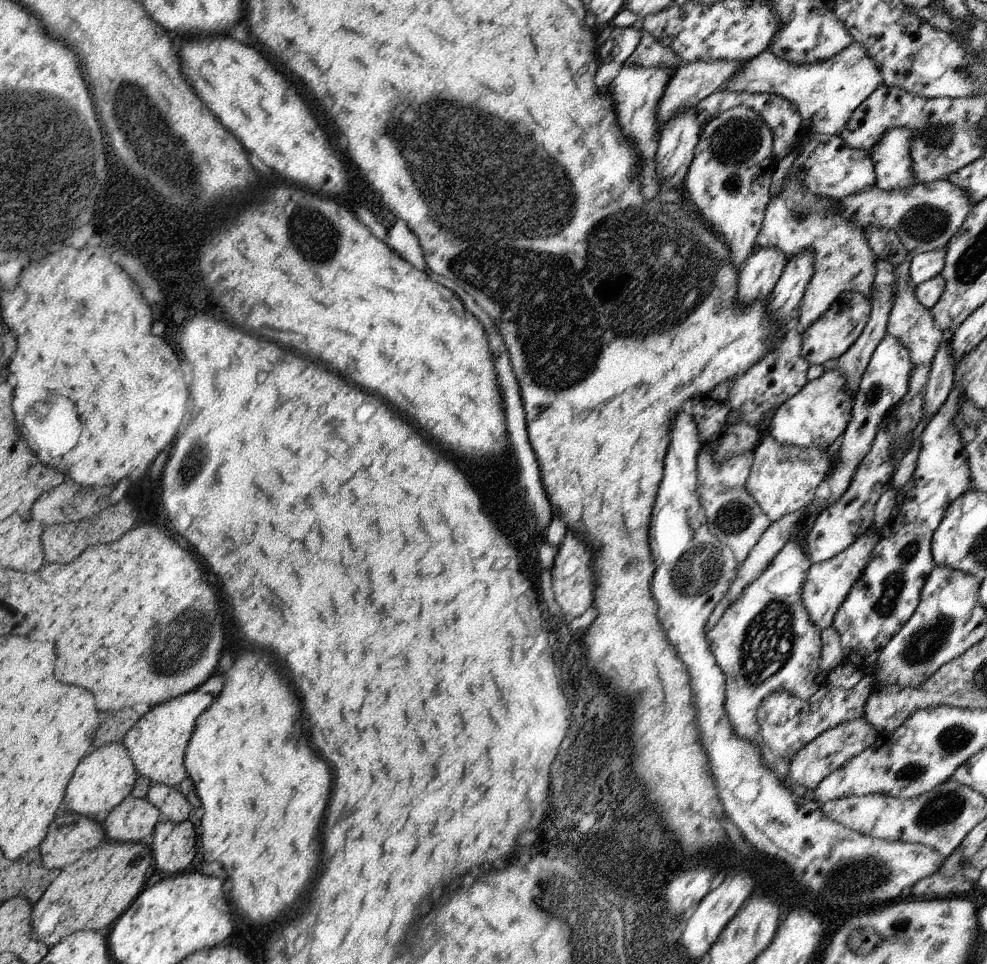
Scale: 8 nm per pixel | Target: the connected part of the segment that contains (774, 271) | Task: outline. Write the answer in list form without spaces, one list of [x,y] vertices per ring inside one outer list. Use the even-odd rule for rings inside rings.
[[[757,246],[738,272],[736,294],[739,304],[753,305],[758,301],[766,301],[783,275],[787,261],[787,256],[778,249]]]

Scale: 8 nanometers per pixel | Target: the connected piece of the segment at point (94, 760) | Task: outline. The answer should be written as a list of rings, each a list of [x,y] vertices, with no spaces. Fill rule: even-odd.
[[[110,743],[92,749],[82,757],[75,768],[72,780],[68,783],[67,796],[64,799],[66,811],[96,817],[101,823],[132,792],[136,782],[136,771],[131,755],[123,743]]]

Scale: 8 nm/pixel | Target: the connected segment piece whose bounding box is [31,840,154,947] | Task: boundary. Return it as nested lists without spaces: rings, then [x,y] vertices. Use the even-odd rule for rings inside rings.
[[[108,840],[84,853],[76,862],[60,870],[34,904],[33,931],[44,944],[53,947],[72,933],[108,928],[145,889],[146,875],[153,871],[153,864],[151,849],[143,842]]]

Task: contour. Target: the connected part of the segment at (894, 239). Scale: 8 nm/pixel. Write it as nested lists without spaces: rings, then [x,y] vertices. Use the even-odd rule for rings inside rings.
[[[868,227],[864,229],[864,233],[866,233],[871,247],[880,260],[888,261],[894,267],[897,267],[901,264],[901,259],[906,259],[908,256],[912,257],[908,249],[902,246],[899,235],[894,231]],[[899,256],[901,256],[901,259],[898,259]]]

